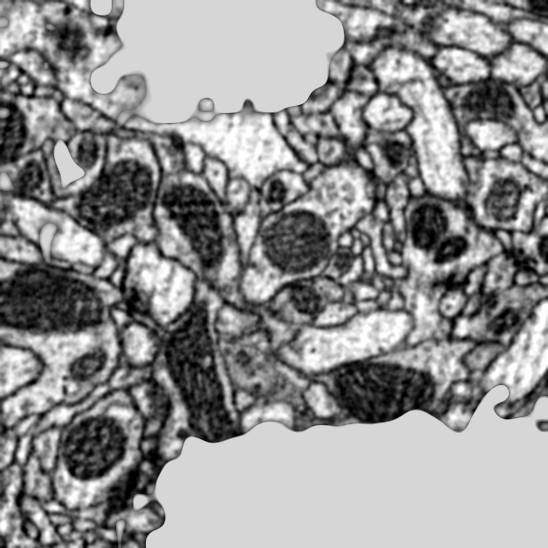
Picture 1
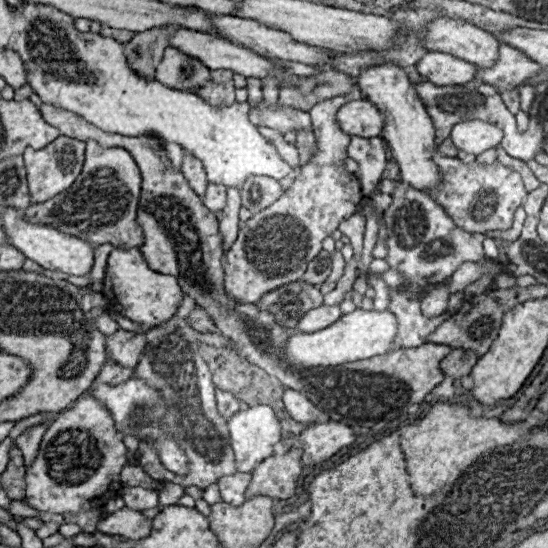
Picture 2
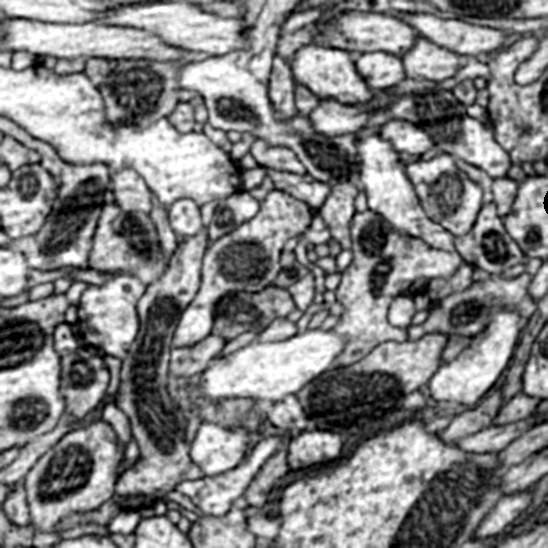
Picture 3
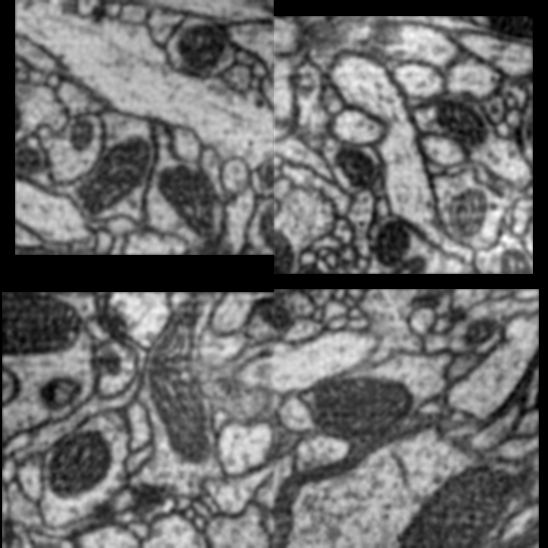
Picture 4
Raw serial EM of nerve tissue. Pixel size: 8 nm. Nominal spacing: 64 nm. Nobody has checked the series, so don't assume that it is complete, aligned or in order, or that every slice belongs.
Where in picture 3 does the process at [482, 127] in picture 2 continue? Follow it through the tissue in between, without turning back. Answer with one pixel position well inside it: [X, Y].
[406, 137]

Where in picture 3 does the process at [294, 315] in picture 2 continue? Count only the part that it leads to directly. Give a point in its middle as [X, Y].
[238, 313]

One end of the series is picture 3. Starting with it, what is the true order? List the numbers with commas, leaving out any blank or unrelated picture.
3, 4, 1, 2

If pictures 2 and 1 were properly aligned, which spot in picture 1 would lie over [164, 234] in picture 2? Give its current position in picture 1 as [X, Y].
[184, 230]

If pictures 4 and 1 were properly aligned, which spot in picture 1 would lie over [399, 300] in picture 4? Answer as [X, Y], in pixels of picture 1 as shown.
[428, 284]

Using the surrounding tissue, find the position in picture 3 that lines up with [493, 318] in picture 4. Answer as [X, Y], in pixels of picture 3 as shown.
[473, 304]

